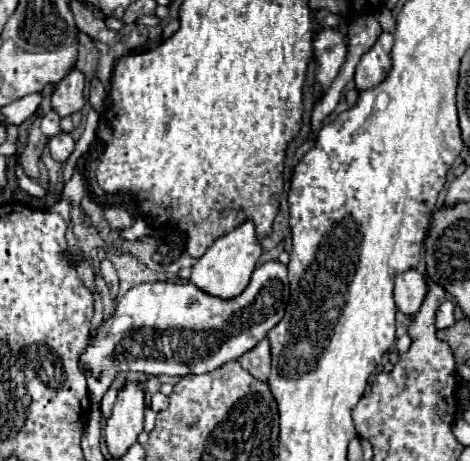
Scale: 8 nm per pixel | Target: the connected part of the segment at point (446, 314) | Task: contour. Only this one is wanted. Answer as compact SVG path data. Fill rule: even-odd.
M446 299L436 311L436 327L446 329L450 325L454 325L454 303Z

